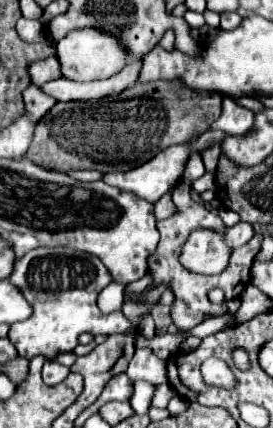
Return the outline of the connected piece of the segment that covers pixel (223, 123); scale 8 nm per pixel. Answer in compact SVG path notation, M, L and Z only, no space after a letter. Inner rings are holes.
M224 99L222 103L222 115L220 119L212 125L212 129L222 129L230 135L242 135L254 125L254 113L232 99Z

